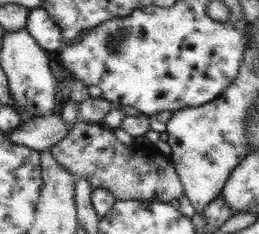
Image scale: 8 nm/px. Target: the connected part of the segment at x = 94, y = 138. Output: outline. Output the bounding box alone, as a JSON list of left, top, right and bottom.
[48,121,183,203]

